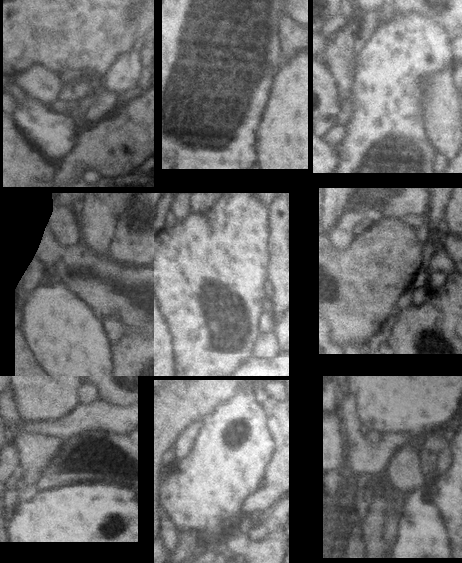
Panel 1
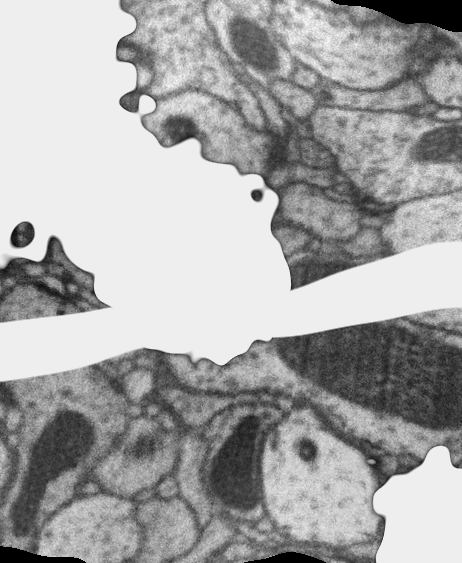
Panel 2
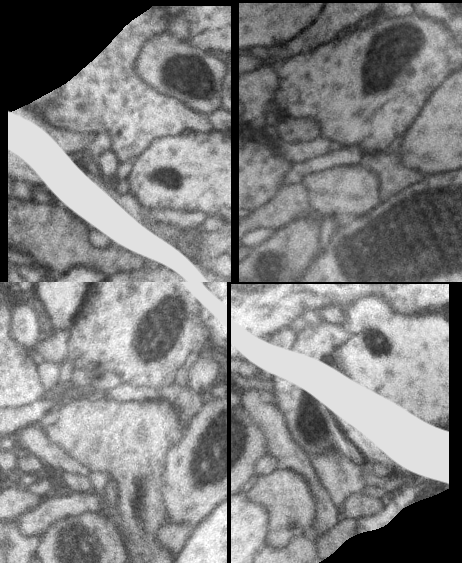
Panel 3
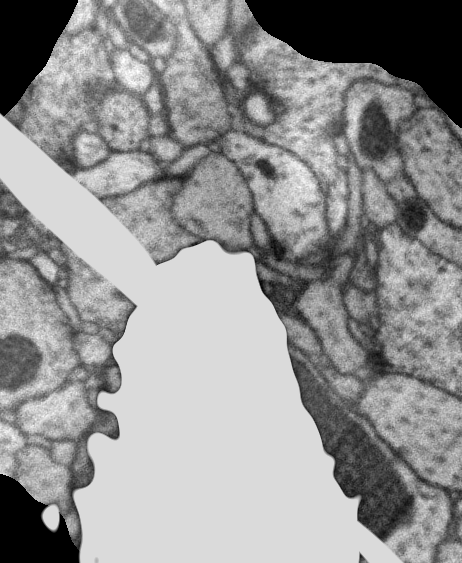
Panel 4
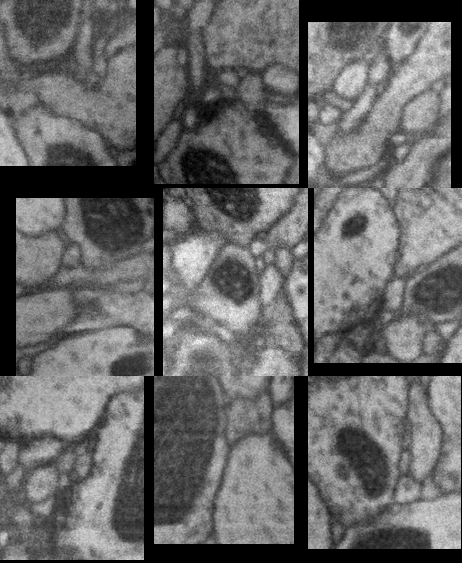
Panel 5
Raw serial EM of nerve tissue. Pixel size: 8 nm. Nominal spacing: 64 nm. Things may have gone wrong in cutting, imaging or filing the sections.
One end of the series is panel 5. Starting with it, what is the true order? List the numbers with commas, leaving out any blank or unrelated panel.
5, 3, 1, 2, 4

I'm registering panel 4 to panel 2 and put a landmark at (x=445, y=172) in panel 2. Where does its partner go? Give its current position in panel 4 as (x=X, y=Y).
(x=460, y=366)

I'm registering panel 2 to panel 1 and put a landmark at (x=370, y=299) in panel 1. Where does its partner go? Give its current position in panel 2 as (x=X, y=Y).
(x=78, y=383)

